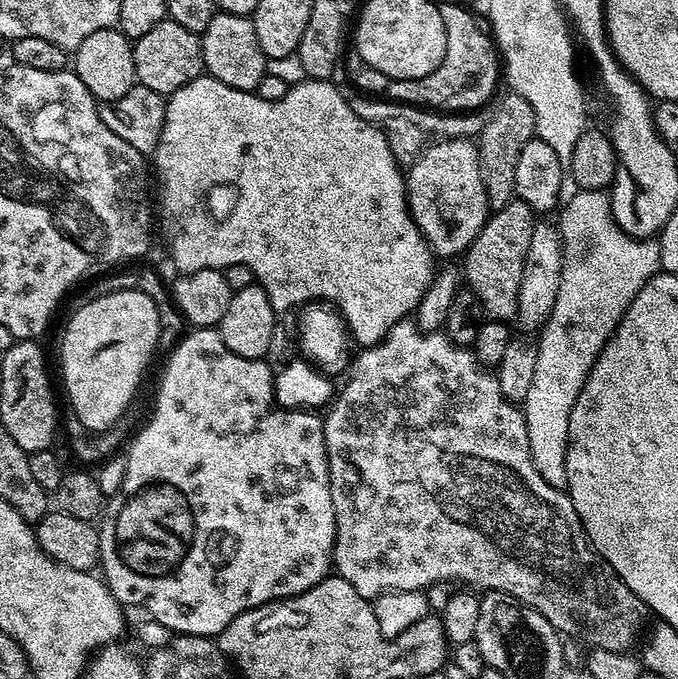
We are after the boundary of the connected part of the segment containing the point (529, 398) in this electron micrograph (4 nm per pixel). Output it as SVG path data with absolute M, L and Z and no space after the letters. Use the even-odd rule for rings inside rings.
M577 189L569 195L567 200L561 207L563 210L560 216L558 215L560 237L564 242L558 295L555 298L550 318L541 328L538 336L534 376L522 403L534 464L546 482L561 490L565 489L568 484L565 458L568 449L570 411L573 409L574 402L581 393L582 386L585 385L585 380L594 362L600 356L605 342L616 331L630 302L634 300L642 286L661 271L659 241L652 238L638 240L618 227L612 214L611 195L605 189Z

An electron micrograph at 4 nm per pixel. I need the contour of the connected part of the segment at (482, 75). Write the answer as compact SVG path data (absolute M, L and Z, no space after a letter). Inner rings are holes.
M441 3L439 10L442 14L442 22L446 26L446 54L442 62L433 72L426 74L426 78L391 81L386 89L387 99L419 106L425 110L439 110L441 113L471 113L473 110L483 109L483 104L488 99L489 101L493 99L492 91L496 88L496 79L501 79L502 76L502 64L498 59L498 49L493 37L486 31L485 25L483 23L480 25L460 4Z

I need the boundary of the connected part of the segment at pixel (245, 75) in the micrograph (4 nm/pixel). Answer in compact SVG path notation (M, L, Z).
M219 10L213 11L206 30L199 33L204 59L204 72L213 76L226 86L243 92L255 92L258 82L269 71L270 61L264 55L262 46L258 46L258 34L254 34L254 22L246 16L230 14Z

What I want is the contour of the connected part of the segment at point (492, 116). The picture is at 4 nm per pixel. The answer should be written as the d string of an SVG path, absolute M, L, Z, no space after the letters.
M509 91L507 95L495 101L496 109L487 113L478 135L482 182L486 186L488 207L492 210L506 206L516 196L514 173L518 158L522 155L522 146L526 146L526 142L533 140L536 135L534 110L530 110L530 102L514 91Z

